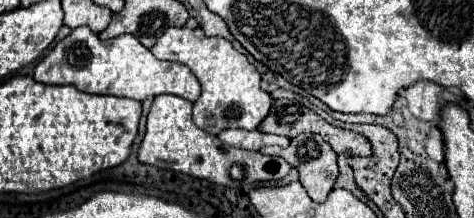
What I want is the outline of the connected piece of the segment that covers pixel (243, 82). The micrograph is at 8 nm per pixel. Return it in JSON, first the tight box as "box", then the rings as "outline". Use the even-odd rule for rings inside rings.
{"box":[151,27,271,135],"outline":[[[169,27],[157,43],[151,47],[157,59],[169,59],[185,63],[201,83],[201,97],[193,103],[193,121],[203,131],[217,135],[223,129],[257,129],[257,125],[267,117],[271,109],[271,95],[261,89],[261,75],[249,59],[239,53],[223,37],[199,37],[197,31],[187,27]]]}

